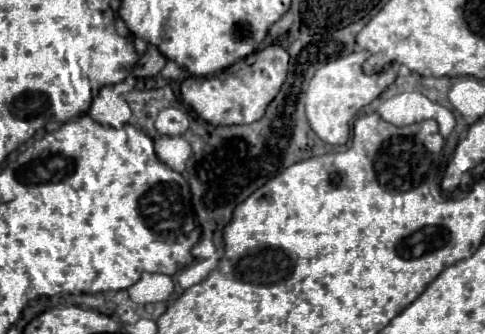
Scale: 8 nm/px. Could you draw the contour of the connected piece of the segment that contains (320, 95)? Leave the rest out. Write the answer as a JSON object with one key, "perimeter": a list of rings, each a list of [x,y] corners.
{"perimeter":[[[366,50],[352,52],[348,56],[340,56],[328,64],[324,64],[312,78],[308,90],[306,90],[306,118],[310,128],[316,132],[316,136],[326,144],[346,144],[350,136],[350,122],[356,116],[356,112],[376,100],[382,90],[386,90],[398,76],[400,64],[392,64],[388,70],[382,70],[378,74],[364,74],[362,64],[366,60]]]}

